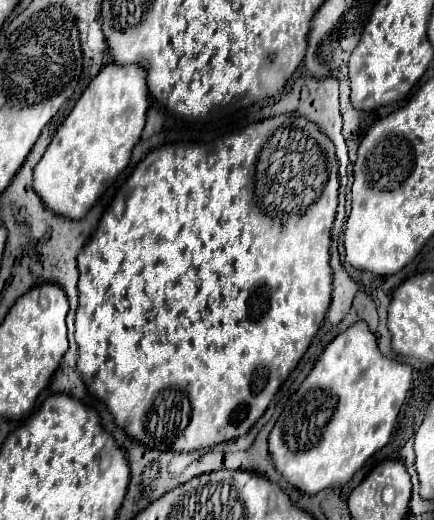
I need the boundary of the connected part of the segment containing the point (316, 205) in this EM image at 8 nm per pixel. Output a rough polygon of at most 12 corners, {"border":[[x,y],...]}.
{"border":[[333,142],[151,150],[79,252],[77,372],[193,452],[331,304]]}

